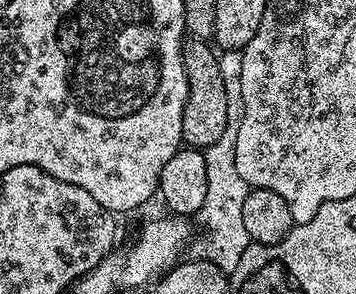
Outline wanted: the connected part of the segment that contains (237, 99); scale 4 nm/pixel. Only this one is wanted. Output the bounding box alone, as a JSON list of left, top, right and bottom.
[197,49,251,274]

